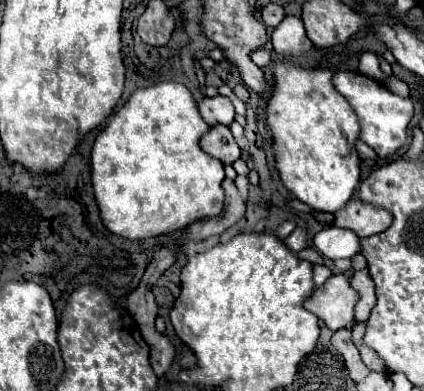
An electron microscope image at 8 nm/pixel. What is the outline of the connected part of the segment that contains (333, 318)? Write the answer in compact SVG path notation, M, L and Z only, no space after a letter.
M339 273L329 277L323 287L317 287L315 293L305 301L305 309L315 313L331 331L349 327L355 321L355 305L359 293L351 287L347 275Z

